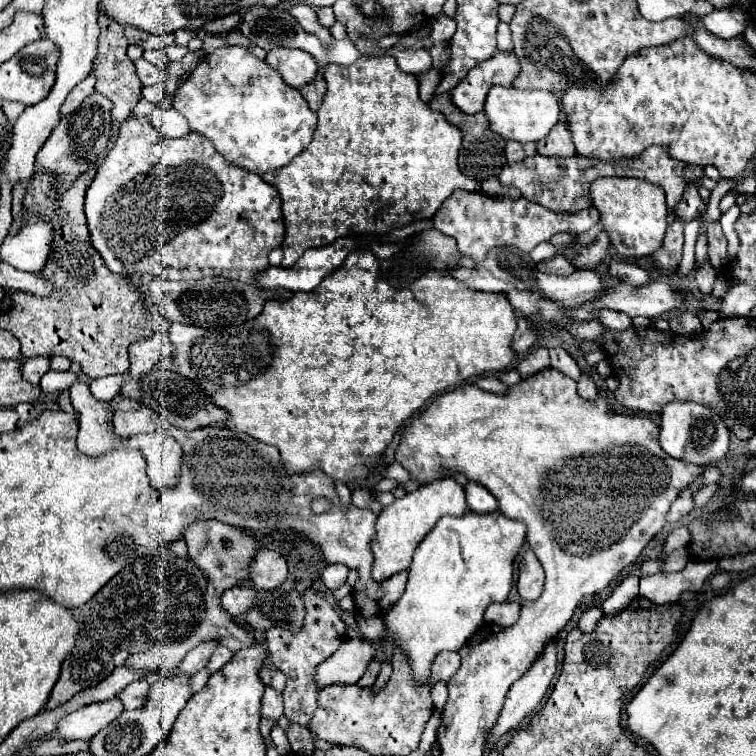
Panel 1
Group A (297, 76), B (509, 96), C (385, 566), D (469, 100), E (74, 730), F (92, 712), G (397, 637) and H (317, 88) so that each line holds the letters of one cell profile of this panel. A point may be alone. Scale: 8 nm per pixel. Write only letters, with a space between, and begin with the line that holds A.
A
B
C
D
E F
G
H

